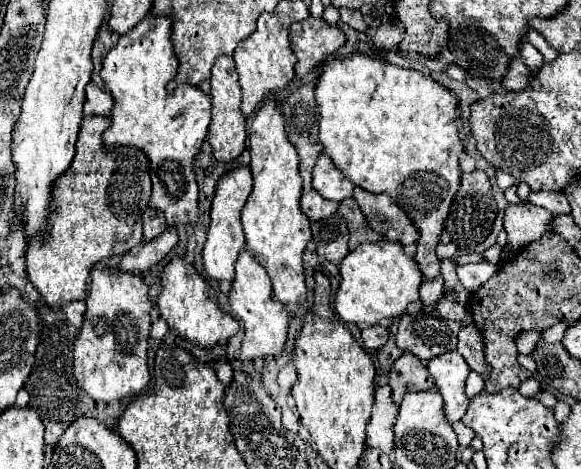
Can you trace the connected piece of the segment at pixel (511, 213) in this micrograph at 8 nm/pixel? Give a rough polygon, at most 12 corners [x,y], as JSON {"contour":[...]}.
{"contour":[[508,205],[510,247],[540,241],[554,215],[536,205]]}

